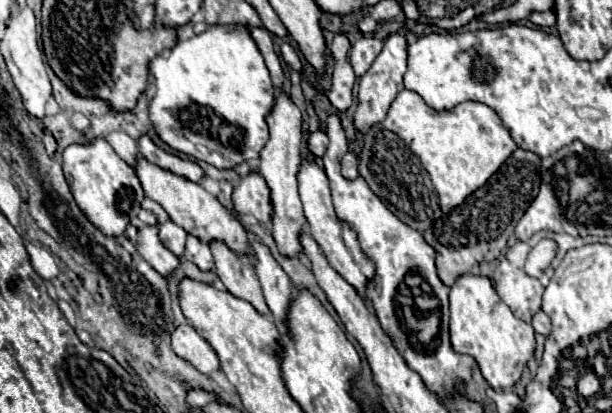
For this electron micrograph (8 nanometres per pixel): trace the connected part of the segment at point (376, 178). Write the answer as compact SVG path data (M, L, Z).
M402 89L398 91L394 103L388 109L388 115L382 123L368 129L362 141L360 151L360 163L358 171L368 183L368 187L386 203L386 207L408 227L414 227L416 231L424 231L424 215L430 217L430 207L434 211L434 219L450 213L454 207L458 207L470 193L474 193L478 187L482 187L496 171L498 167L512 155L516 149L514 139L510 137L510 131L502 125L498 115L474 101L464 101L456 105L450 111L436 111L424 103L420 95L414 91Z

